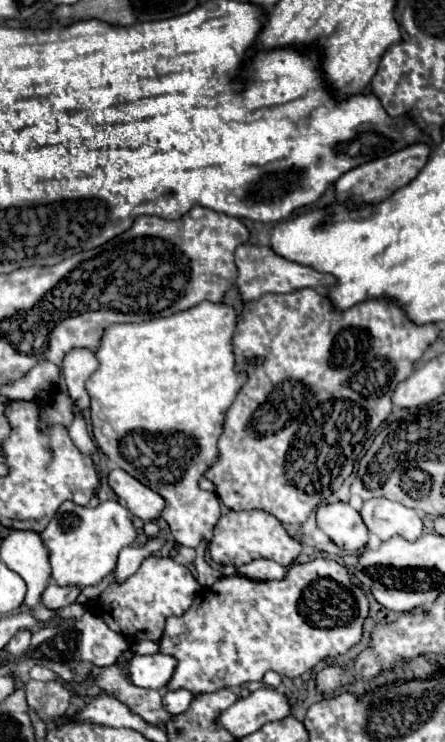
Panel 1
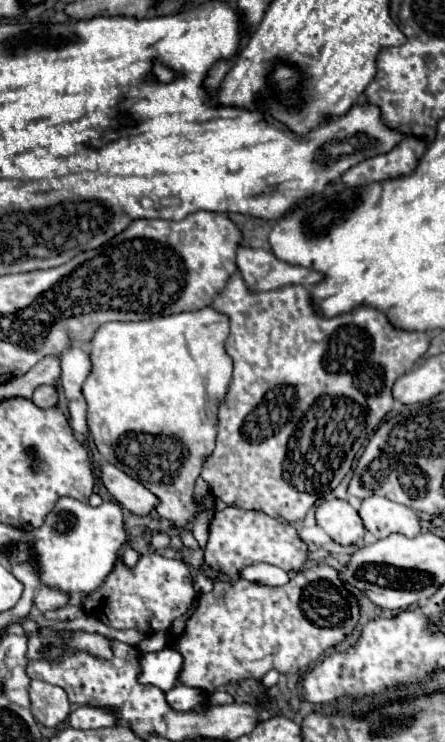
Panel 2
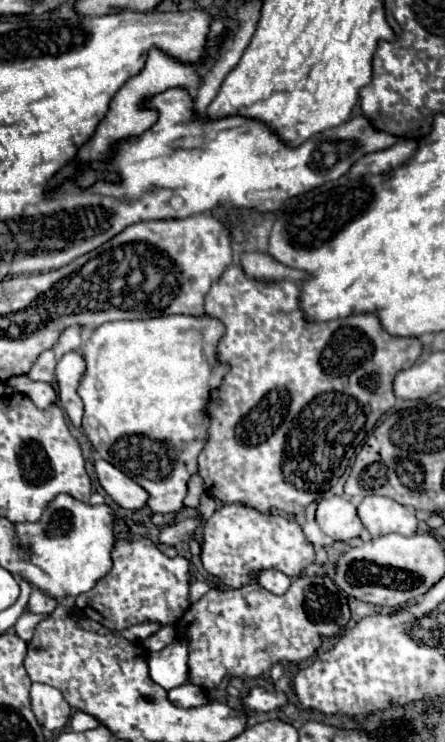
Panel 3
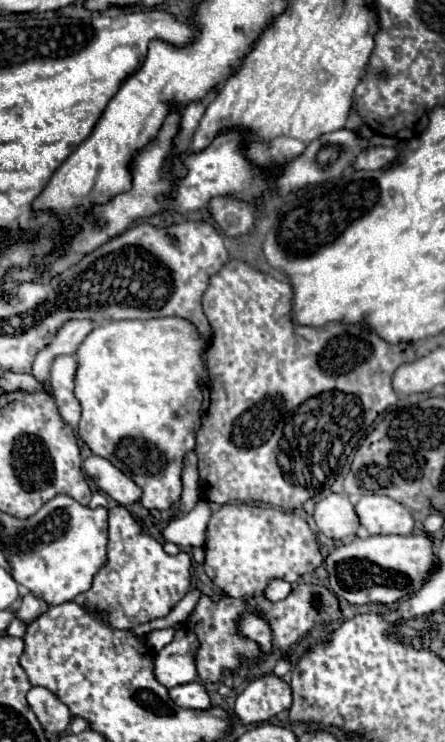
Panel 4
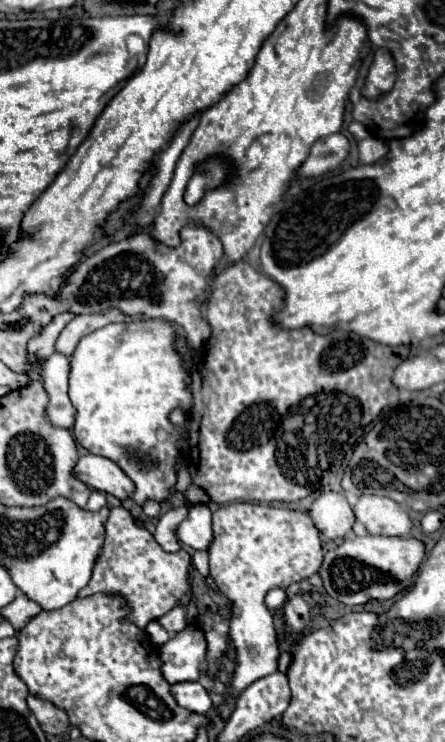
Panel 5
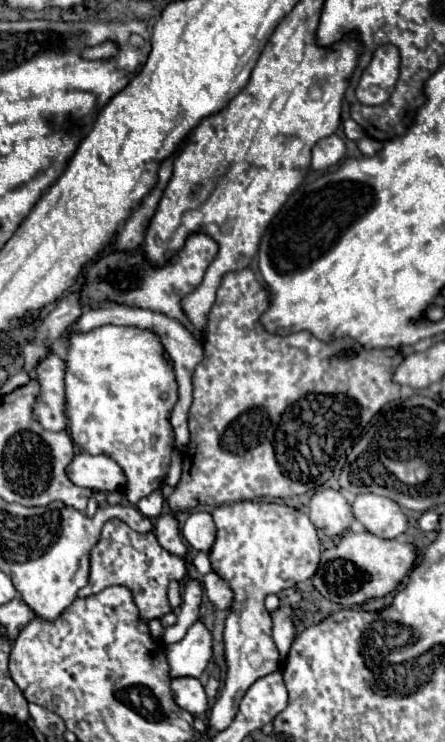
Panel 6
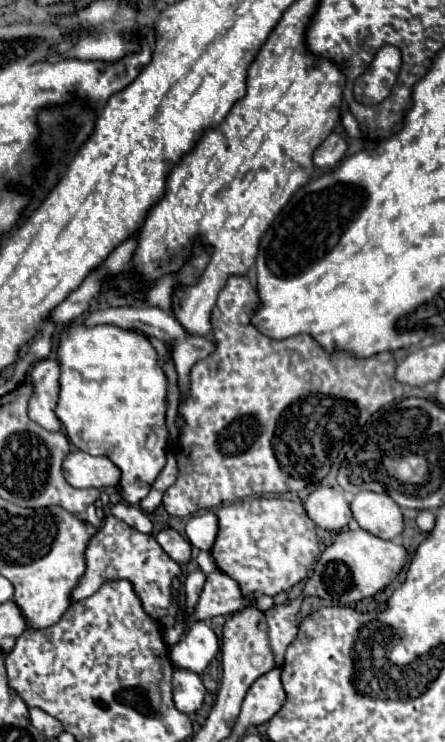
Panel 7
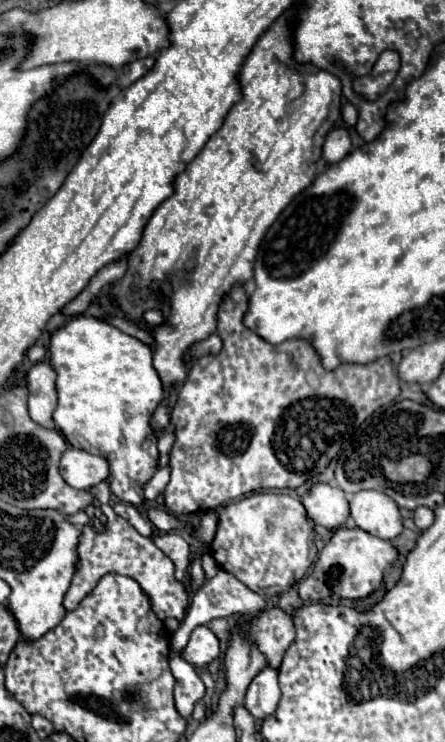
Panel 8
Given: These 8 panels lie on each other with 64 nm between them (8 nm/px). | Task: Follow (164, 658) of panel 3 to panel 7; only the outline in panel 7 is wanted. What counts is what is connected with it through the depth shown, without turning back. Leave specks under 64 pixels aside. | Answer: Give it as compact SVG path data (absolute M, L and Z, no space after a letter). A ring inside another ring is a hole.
M194 622L186 636L170 646L170 662L194 674L202 674L218 652L218 638L206 622Z

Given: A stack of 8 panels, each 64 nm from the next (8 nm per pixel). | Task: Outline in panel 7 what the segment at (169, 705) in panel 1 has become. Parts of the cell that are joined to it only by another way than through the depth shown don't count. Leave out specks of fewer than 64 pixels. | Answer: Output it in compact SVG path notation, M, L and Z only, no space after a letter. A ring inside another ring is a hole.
M174 668L172 678L172 690L174 690L174 702L176 708L184 714L196 714L204 704L206 688L198 674L194 672L180 672Z

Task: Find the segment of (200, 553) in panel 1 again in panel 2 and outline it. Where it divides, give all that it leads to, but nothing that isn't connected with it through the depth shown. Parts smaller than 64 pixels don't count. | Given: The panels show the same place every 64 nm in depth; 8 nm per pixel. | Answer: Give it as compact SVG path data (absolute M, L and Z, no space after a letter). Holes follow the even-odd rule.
M204 510L204 512L202 512L198 518L196 518L196 520L193 520L188 524L188 528L192 530L200 549L204 549L207 544L208 525L213 515L214 512L212 512L212 510ZM206 566L198 568L198 576L196 576L196 580L194 580L194 588L196 588L198 592L210 592L212 586L214 586L214 582L216 582L216 578L206 574Z

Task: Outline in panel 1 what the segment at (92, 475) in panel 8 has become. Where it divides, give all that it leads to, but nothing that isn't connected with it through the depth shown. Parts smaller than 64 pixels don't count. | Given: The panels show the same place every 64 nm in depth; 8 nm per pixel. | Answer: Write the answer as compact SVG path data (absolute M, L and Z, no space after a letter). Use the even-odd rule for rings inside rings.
M114 468L110 472L108 484L120 496L120 500L124 500L126 508L144 522L154 522L162 516L162 510L166 508L166 500L158 492L150 490L148 486L132 478L122 468Z

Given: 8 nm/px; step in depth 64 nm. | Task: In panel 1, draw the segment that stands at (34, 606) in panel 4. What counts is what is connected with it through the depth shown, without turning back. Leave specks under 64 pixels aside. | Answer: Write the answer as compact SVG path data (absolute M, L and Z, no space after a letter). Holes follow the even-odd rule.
M48 584L48 588L42 594L42 604L46 608L64 608L76 602L76 598L80 596L82 588L80 586L58 586L58 584Z

